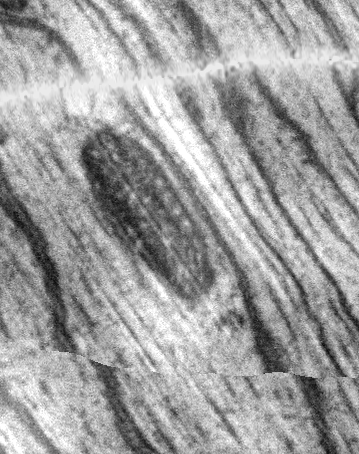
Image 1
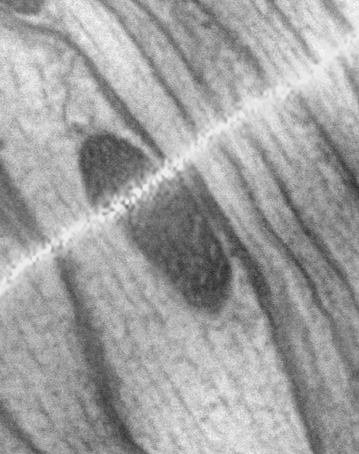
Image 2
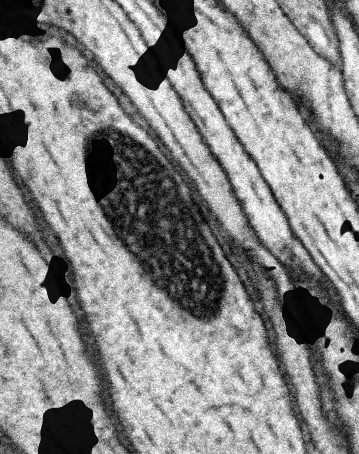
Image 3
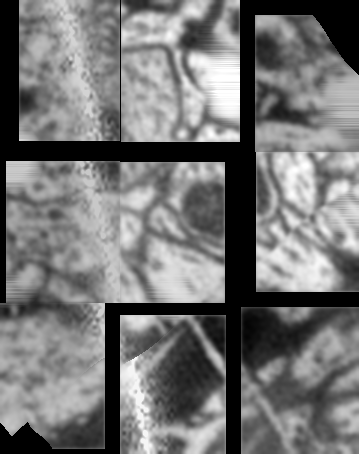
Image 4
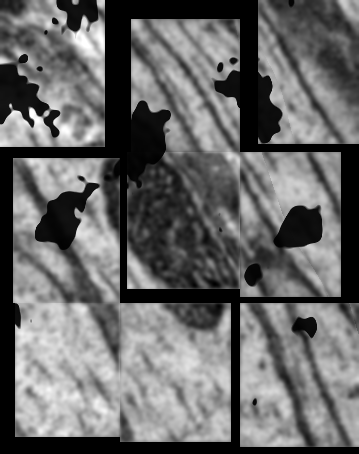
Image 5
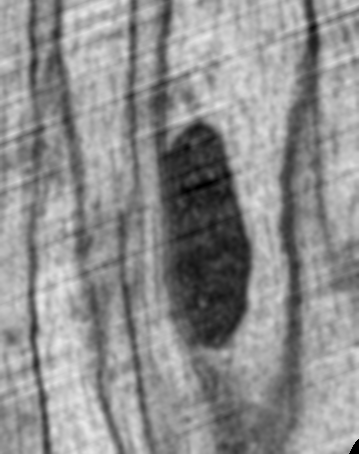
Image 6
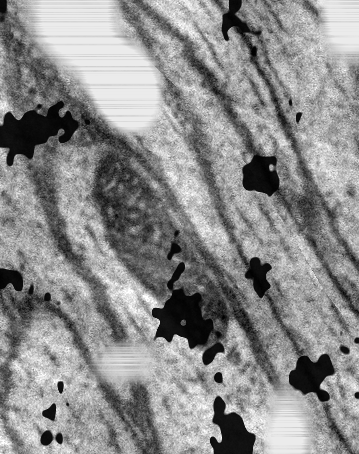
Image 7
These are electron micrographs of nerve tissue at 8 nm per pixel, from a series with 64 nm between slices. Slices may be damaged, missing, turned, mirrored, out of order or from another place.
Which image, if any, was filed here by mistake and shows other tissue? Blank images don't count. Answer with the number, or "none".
4

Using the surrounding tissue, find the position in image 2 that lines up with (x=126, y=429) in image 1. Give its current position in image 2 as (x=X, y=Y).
(x=110, y=425)

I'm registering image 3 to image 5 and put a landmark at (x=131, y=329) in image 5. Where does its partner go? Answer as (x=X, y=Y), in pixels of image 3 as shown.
(x=133, y=324)

